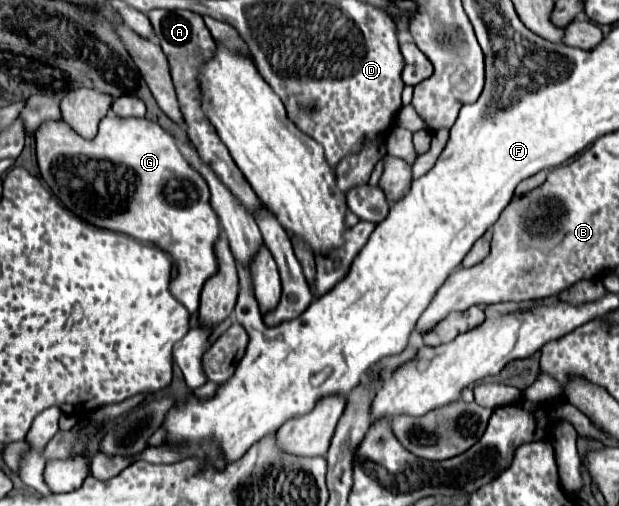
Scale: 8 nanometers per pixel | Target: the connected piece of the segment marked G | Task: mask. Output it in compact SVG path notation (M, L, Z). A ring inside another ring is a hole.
M108 113L100 121L94 139L80 137L62 119L46 121L36 131L36 159L46 185L76 217L94 227L126 233L142 243L152 243L166 251L174 259L178 269L178 275L170 281L170 293L190 313L198 311L202 285L218 269L214 243L220 235L220 223L210 207L210 193L204 177L186 163L170 133L166 133L154 121L138 117L118 117L114 113Z

